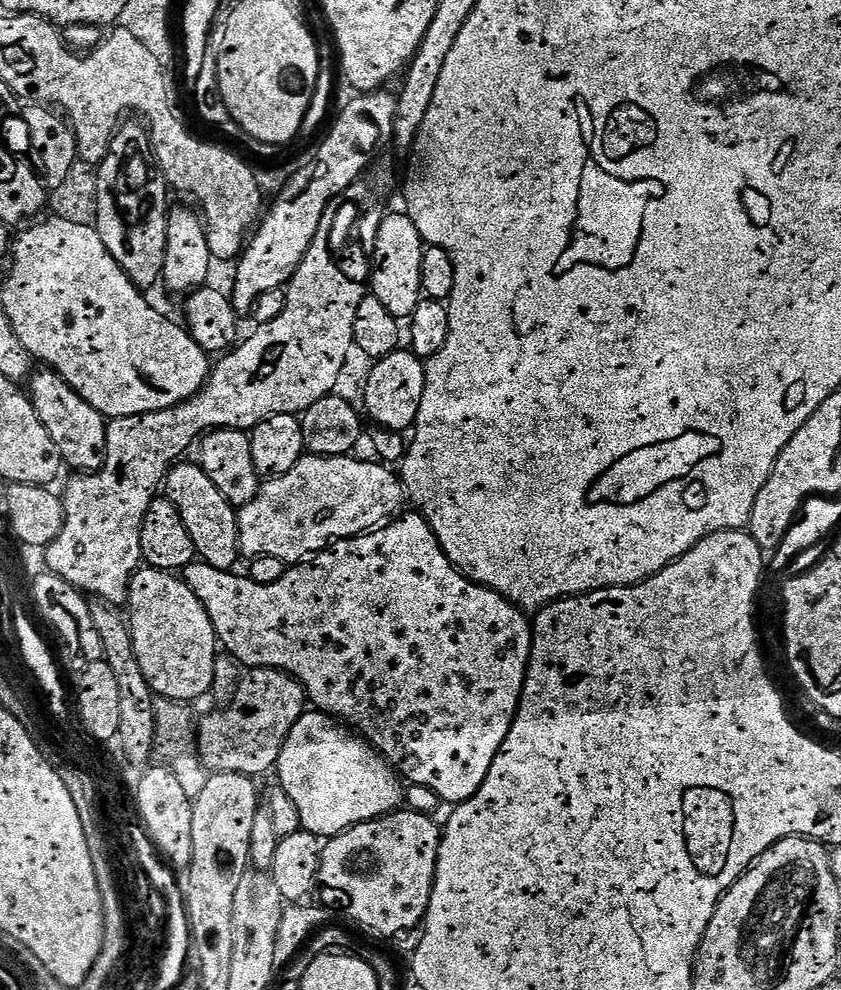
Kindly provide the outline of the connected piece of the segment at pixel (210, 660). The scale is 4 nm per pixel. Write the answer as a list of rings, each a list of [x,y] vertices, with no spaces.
[[[144,566],[132,576],[132,584],[128,587],[127,607],[132,608],[130,627],[138,665],[153,693],[157,697],[183,704],[191,703],[190,700],[196,700],[202,696],[207,697],[212,691],[214,682],[218,641],[204,603],[198,599],[195,592],[190,590],[190,586],[184,583],[179,575],[159,572],[157,568]]]

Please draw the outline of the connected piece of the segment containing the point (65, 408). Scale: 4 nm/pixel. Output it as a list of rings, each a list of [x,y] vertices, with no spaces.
[[[40,370],[31,377],[32,392],[30,399],[36,408],[42,426],[50,434],[54,446],[58,446],[61,461],[80,474],[99,472],[104,467],[104,456],[108,452],[108,426],[105,416],[90,402],[82,399],[58,373]]]

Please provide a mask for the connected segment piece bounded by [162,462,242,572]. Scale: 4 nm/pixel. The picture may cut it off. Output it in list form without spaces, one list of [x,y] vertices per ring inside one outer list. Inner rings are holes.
[[[177,463],[169,468],[162,485],[166,498],[178,506],[178,514],[182,514],[182,522],[190,536],[194,538],[197,557],[203,563],[214,566],[223,572],[233,571],[237,566],[236,559],[241,559],[240,551],[240,518],[238,510],[226,498],[222,498],[222,490],[210,482],[210,478],[199,463]]]

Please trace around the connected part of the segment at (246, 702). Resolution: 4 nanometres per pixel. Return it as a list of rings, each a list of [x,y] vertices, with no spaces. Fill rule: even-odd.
[[[253,668],[251,669],[250,676],[252,680],[248,678],[241,679],[240,689],[236,696],[236,701],[234,706],[231,707],[221,707],[219,710],[213,710],[204,721],[200,720],[198,724],[198,753],[200,759],[203,760],[203,764],[206,769],[211,770],[213,773],[217,772],[233,772],[234,774],[242,774],[243,776],[250,776],[253,778],[260,778],[263,772],[268,772],[277,767],[280,762],[280,752],[284,748],[284,743],[286,742],[288,735],[290,734],[292,727],[299,722],[301,718],[304,717],[306,711],[306,693],[300,681],[294,679],[289,672],[281,672],[278,668]]]

